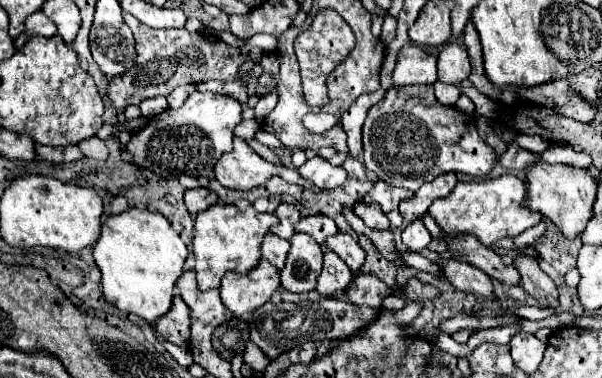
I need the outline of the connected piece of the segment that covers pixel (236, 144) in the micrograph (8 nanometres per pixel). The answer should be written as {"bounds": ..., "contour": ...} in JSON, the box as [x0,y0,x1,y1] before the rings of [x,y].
{"bounds":[215,139,279,191],"contour":[[[233,139],[233,149],[223,153],[215,165],[215,179],[227,189],[249,191],[263,185],[273,175],[279,175],[277,165],[259,157],[243,139]]]}

